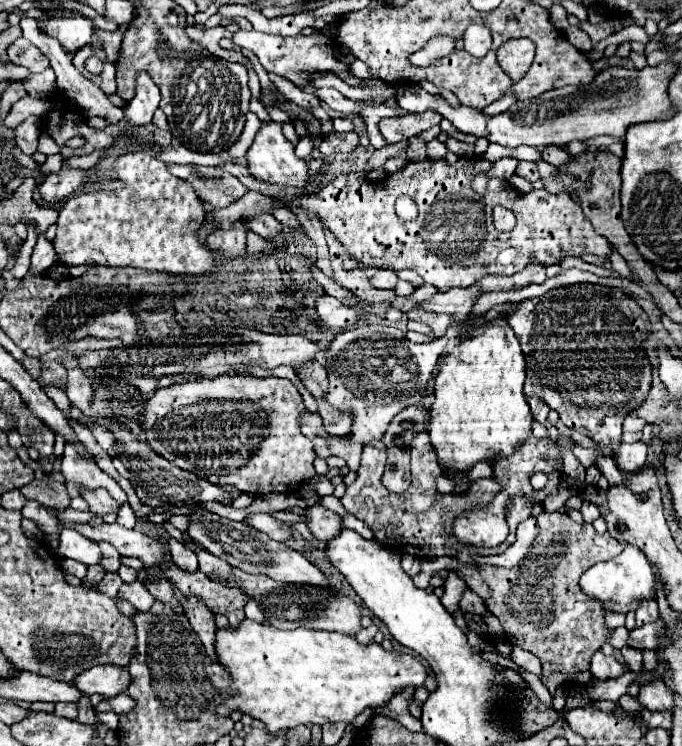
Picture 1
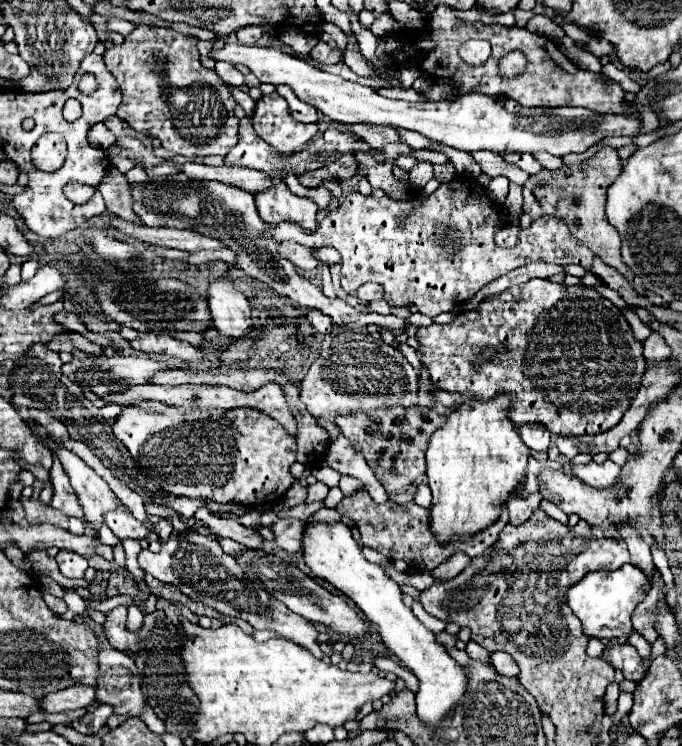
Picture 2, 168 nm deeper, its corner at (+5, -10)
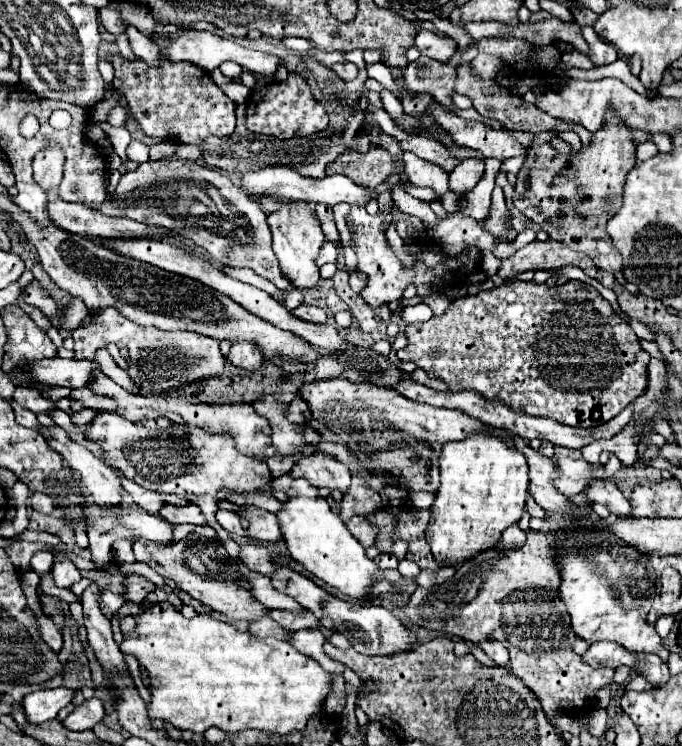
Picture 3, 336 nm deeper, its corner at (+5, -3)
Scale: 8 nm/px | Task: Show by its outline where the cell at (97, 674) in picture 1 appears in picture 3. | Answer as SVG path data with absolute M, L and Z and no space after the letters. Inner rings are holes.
M53 688L53 690L37 690L27 694L27 698L23 698L23 710L25 710L25 702L27 702L27 710L25 710L25 718L31 724L43 724L47 720L57 718L59 710L63 706L67 706L73 700L75 690L69 688Z

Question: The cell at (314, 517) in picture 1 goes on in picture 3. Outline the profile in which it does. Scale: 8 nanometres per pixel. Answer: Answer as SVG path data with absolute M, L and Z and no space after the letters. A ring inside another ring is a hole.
M241 506L235 510L239 516L247 518L249 526L245 528L245 534L253 540L263 540L263 542L277 542L281 540L279 524L275 520L275 514L257 508L257 506Z

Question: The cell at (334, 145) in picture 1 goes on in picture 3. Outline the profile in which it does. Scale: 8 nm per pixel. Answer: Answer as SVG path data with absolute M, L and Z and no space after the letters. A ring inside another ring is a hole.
M371 148L367 154L359 152L345 152L333 160L325 174L343 174L351 178L355 184L365 188L375 188L377 184L385 182L389 174L393 174L397 168L393 164L391 154L385 148Z

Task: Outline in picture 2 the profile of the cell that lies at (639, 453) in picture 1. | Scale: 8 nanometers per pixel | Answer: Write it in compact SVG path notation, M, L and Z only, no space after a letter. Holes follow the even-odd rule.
M607 459L605 463L587 463L587 465L573 465L573 471L575 475L595 487L595 489L605 489L605 487L611 487L615 485L615 481L619 479L619 473L621 473L621 467L617 463L613 463L611 459Z

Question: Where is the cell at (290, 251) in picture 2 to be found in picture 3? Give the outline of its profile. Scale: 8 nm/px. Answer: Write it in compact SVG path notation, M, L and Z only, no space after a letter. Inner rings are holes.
M325 242L323 248L321 248L321 254L319 254L319 258L317 258L317 264L323 266L323 264L327 264L327 262L335 262L335 258L337 258L337 248L335 248L333 244Z

